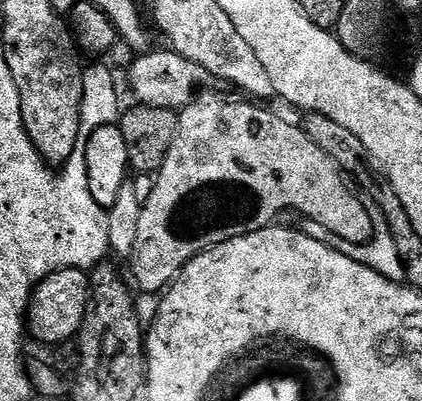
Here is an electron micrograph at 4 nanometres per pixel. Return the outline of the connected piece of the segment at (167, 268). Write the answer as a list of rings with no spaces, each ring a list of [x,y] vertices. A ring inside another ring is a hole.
[[[206,93],[195,94],[194,98],[191,99],[189,105],[187,105],[187,107],[181,108],[181,110],[178,111],[178,128],[176,129],[176,141],[172,141],[172,149],[168,149],[168,157],[164,161],[162,168],[160,168],[156,173],[156,178],[154,180],[155,189],[152,191],[152,195],[146,203],[142,204],[142,212],[140,213],[140,225],[138,226],[138,235],[136,237],[136,249],[130,255],[128,260],[128,266],[130,266],[132,270],[134,270],[135,280],[133,279],[133,282],[136,284],[136,287],[136,282],[138,282],[138,287],[142,291],[158,291],[157,293],[165,292],[166,288],[169,287],[171,283],[173,283],[174,278],[182,272],[184,265],[188,265],[188,261],[192,261],[200,252],[206,251],[209,247],[220,245],[224,241],[232,241],[232,237],[240,237],[241,235],[247,235],[248,233],[252,233],[253,231],[259,231],[260,229],[271,226],[271,224],[273,224],[275,220],[277,220],[274,218],[276,218],[277,215],[281,213],[281,211],[288,210],[289,207],[302,207],[303,212],[301,214],[305,216],[305,218],[311,219],[312,221],[320,221],[320,225],[324,225],[324,229],[328,229],[328,233],[332,233],[336,238],[342,238],[345,242],[366,243],[370,240],[370,238],[372,237],[372,221],[368,218],[368,209],[366,208],[365,202],[363,202],[361,198],[358,200],[357,197],[354,196],[352,192],[350,192],[351,184],[344,178],[343,172],[339,171],[338,166],[334,164],[334,162],[330,160],[329,157],[324,153],[324,149],[320,149],[320,145],[316,145],[316,141],[312,141],[312,137],[308,137],[305,131],[302,130],[301,126],[299,126],[297,122],[289,123],[288,120],[281,119],[280,116],[273,115],[273,113],[270,111],[265,111],[265,109],[262,108],[265,106],[255,105],[250,101],[246,101],[248,103],[233,103],[232,100],[225,99],[225,97],[222,95],[202,94]]]

